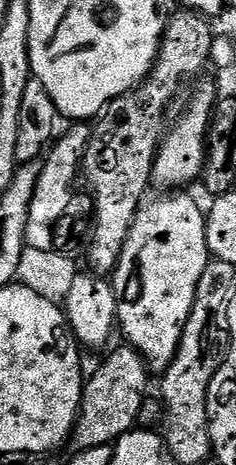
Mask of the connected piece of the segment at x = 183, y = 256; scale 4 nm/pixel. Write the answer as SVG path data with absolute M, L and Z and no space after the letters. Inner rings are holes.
M164 193L161 194L161 199L149 198L141 206L114 272L114 290L119 300L116 304L119 330L124 330L124 335L128 338L125 339L127 346L140 353L148 365L149 372L152 373L167 371L176 354L180 352L182 333L194 309L198 283L202 281L202 273L206 273L210 262L206 241L208 220L205 208L200 208L190 196L184 194L188 193Z

